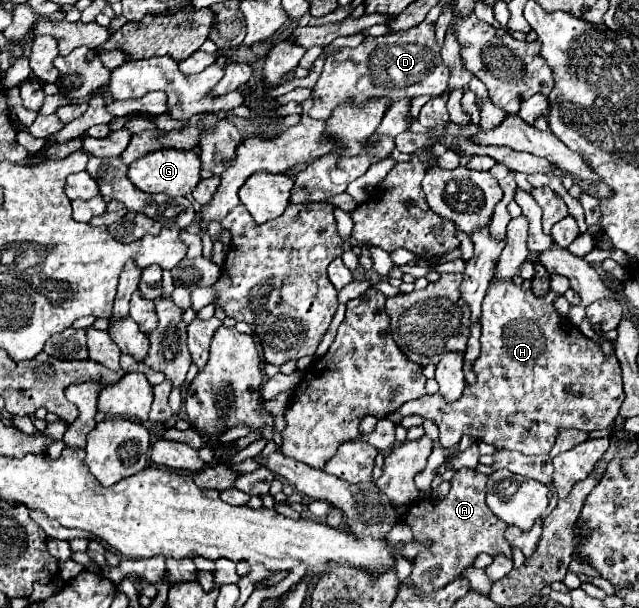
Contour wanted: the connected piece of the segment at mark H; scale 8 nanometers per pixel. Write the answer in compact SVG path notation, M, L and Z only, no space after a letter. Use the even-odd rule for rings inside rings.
M493 277L491 283L489 283L489 289L487 289L487 297L485 297L485 301L483 301L483 317L481 317L481 327L483 327L483 333L481 333L481 355L479 355L479 359L477 359L475 365L473 365L473 371L475 371L475 375L477 375L475 383L473 383L473 385L467 385L465 391L463 391L463 395L461 395L457 401L453 401L453 403L445 403L441 393L433 393L433 395L425 395L425 397L421 397L421 399L415 399L415 401L405 403L399 411L391 413L387 419L395 421L395 423L399 423L405 415L421 415L421 417L425 417L425 419L431 419L431 421L439 427L439 439L441 439L441 445L443 445L445 449L455 447L455 445L459 443L461 435L465 433L465 435L473 437L475 441L483 441L483 443L487 443L487 445L493 445L495 449L519 451L519 453L523 453L523 455L541 455L541 453L549 453L551 447L553 447L553 443L555 443L555 437L557 437L557 433L559 433L559 427L573 427L573 429L581 429L581 431L607 429L607 427L613 423L613 419L617 417L619 405L623 403L623 381L621 381L621 367L619 367L619 361L617 361L615 355L613 355L613 357L605 357L603 351L601 351L601 347L599 347L597 343L593 343L591 339L583 337L583 333L579 333L579 329L575 329L573 323L571 323L567 317L557 315L557 311L555 311L555 307L553 307L553 303L555 303L557 297L559 297L559 295L553 293L553 291L549 291L549 293L543 295L543 297L537 297L537 295L533 295L533 291L523 291L521 287L517 287L511 279L497 279L497 277ZM567 385L573 387L571 393L565 391Z

